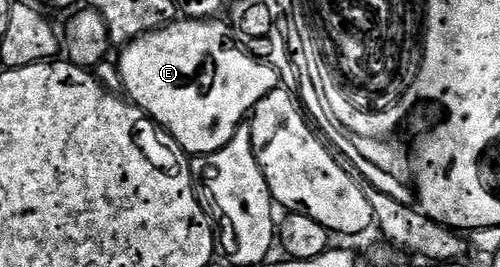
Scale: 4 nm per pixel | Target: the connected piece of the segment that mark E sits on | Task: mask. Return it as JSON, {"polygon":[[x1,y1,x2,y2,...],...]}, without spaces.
{"polygon":[[185,17,183,20,169,22,168,25,162,26,158,30,151,30,148,34,143,34,140,38,136,38,119,51,120,66,118,62,118,73,122,76,122,84,124,85,123,93,127,95,133,106,137,106,139,110,144,111,144,113,164,131,165,135,171,138,172,141,184,151,185,155,188,156,193,156,192,154,207,156,221,150,224,145,232,139,236,129,245,125,246,119,251,115,252,111,256,109,256,105,259,104,271,90,275,90,281,85,280,71,252,57,252,55,244,49,243,45,238,44,231,25,229,25,227,21,220,21,221,20]]}

